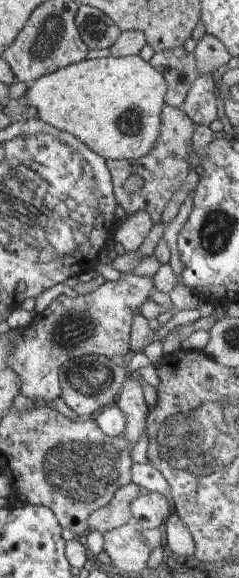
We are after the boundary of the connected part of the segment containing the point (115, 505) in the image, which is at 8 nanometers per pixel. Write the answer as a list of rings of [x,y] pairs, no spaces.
[[[134,483],[119,488],[114,500],[111,500],[110,504],[102,507],[90,517],[90,532],[101,532],[105,534],[134,521],[131,504],[134,504],[134,501],[138,500],[143,492]]]

